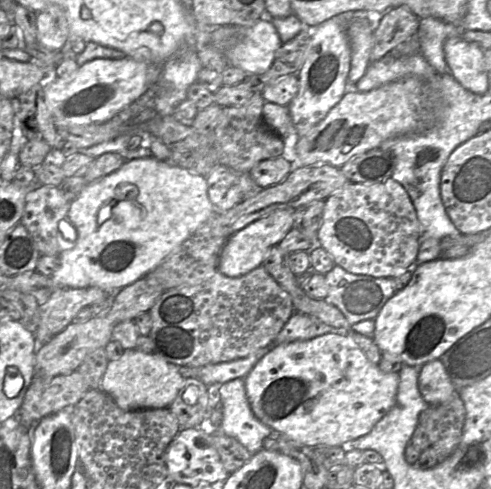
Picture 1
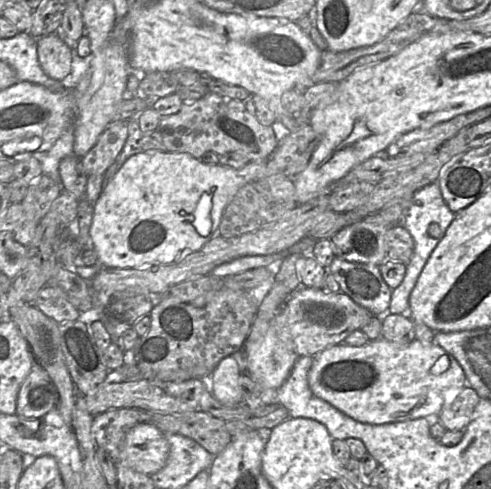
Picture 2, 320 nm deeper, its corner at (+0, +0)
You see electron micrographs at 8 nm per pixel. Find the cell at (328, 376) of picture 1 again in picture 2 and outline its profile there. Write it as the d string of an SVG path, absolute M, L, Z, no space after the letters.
M379 338L360 347L340 343L320 351L313 356L308 383L315 396L349 417L362 423L381 425L422 417L436 418L445 404L446 396L465 387L467 380L457 360L436 343L414 339L408 344L396 344Z

